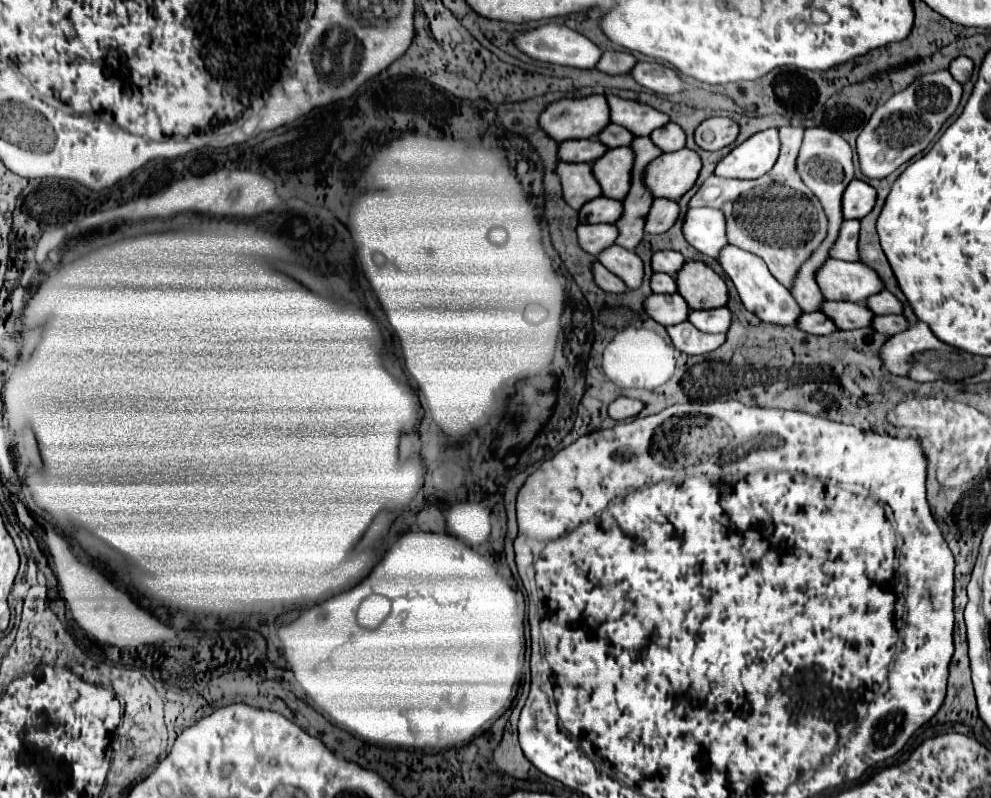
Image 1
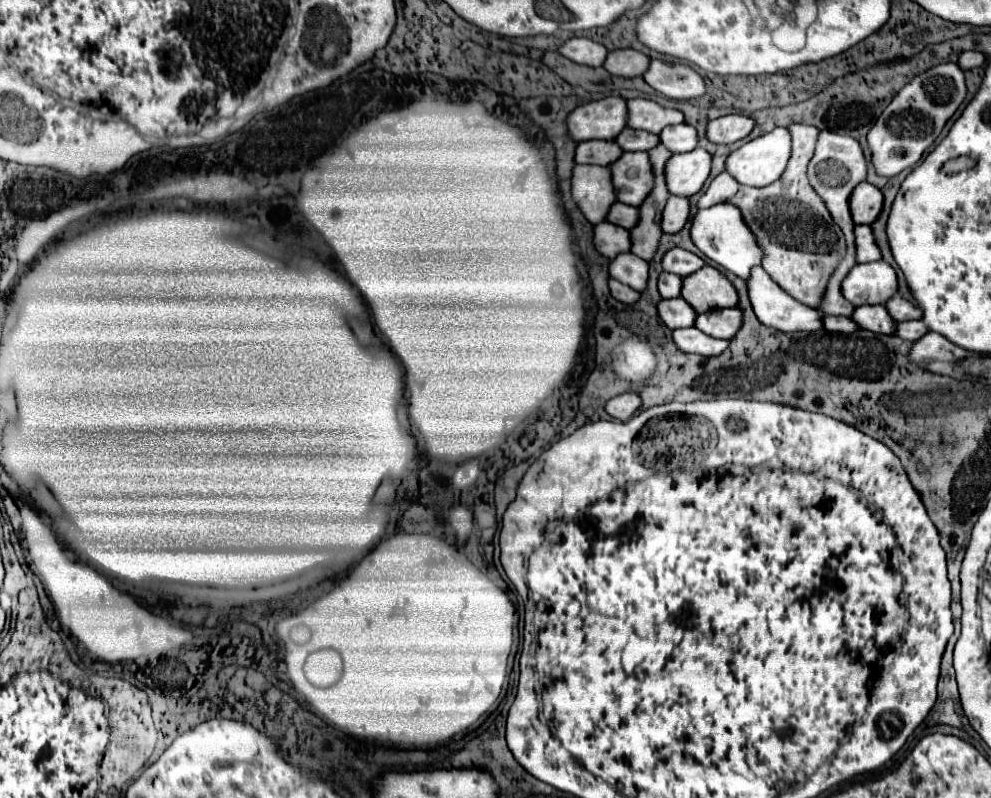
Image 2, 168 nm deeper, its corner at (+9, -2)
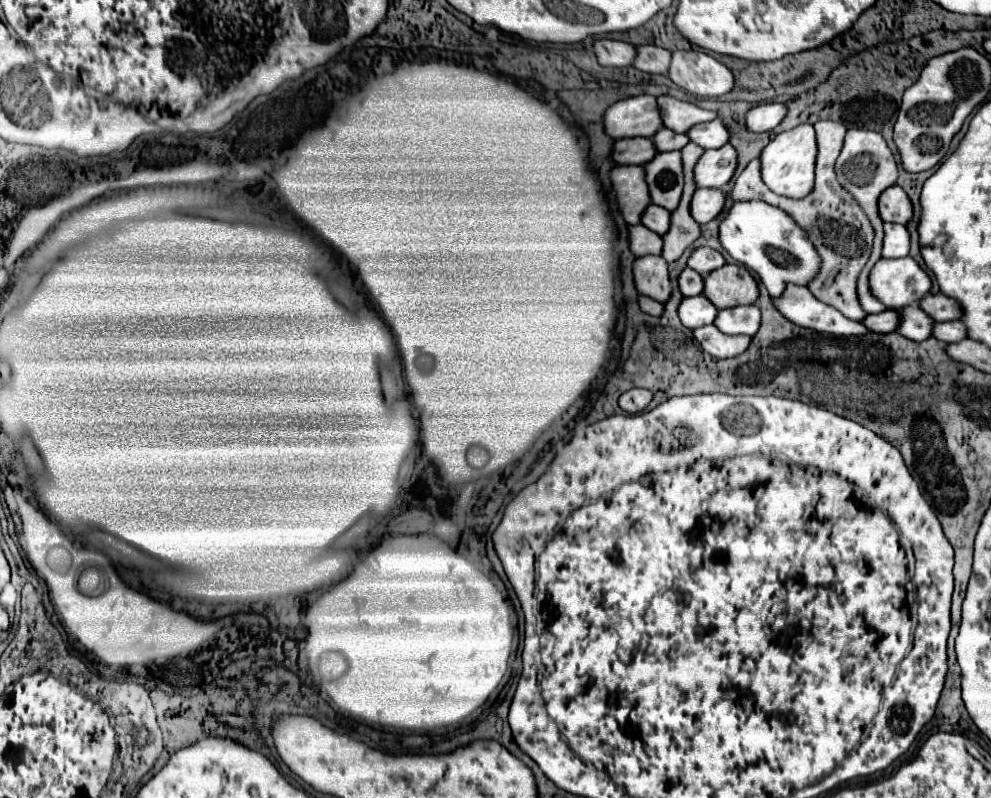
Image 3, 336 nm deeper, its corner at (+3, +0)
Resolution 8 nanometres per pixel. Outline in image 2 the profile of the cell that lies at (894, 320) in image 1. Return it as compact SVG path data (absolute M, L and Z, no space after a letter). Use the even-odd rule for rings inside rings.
M903 321L897 323L897 335L909 341L919 341L919 337L923 337L923 333L927 333L927 325L923 325L923 321Z

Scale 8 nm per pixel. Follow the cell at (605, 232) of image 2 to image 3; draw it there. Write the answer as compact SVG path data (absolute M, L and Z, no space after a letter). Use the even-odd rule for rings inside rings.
M629 225L629 249L635 257L643 255L659 255L661 253L661 237L649 231L643 225Z

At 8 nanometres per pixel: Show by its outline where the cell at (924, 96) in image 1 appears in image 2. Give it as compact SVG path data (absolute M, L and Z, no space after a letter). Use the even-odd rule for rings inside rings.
M957 63L935 65L929 71L919 73L911 83L907 83L885 107L885 111L879 115L877 123L867 135L869 147L873 151L873 167L877 169L877 173L893 177L913 167L941 135L945 123L953 117L965 97L965 73L959 69Z

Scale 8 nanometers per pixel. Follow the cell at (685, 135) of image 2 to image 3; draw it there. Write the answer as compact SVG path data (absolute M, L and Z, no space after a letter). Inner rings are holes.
M713 119L713 121L707 121L707 123L699 123L695 127L691 127L687 131L687 137L689 141L697 143L699 147L705 147L705 149L717 149L717 147L723 147L727 143L727 129L721 121Z

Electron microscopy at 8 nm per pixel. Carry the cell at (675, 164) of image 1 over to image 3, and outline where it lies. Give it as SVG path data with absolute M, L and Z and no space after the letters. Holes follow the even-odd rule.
M723 145L719 149L705 151L695 163L695 185L719 189L733 177L737 167L737 153L731 145Z

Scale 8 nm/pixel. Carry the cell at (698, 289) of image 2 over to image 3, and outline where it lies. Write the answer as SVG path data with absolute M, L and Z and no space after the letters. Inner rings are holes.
M723 265L705 277L703 295L717 307L737 307L757 301L757 283L741 265Z

